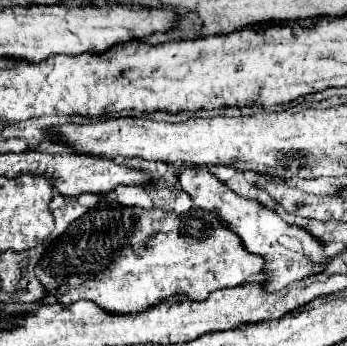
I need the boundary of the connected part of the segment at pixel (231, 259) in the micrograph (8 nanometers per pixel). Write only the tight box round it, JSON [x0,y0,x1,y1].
[36,203,264,313]

